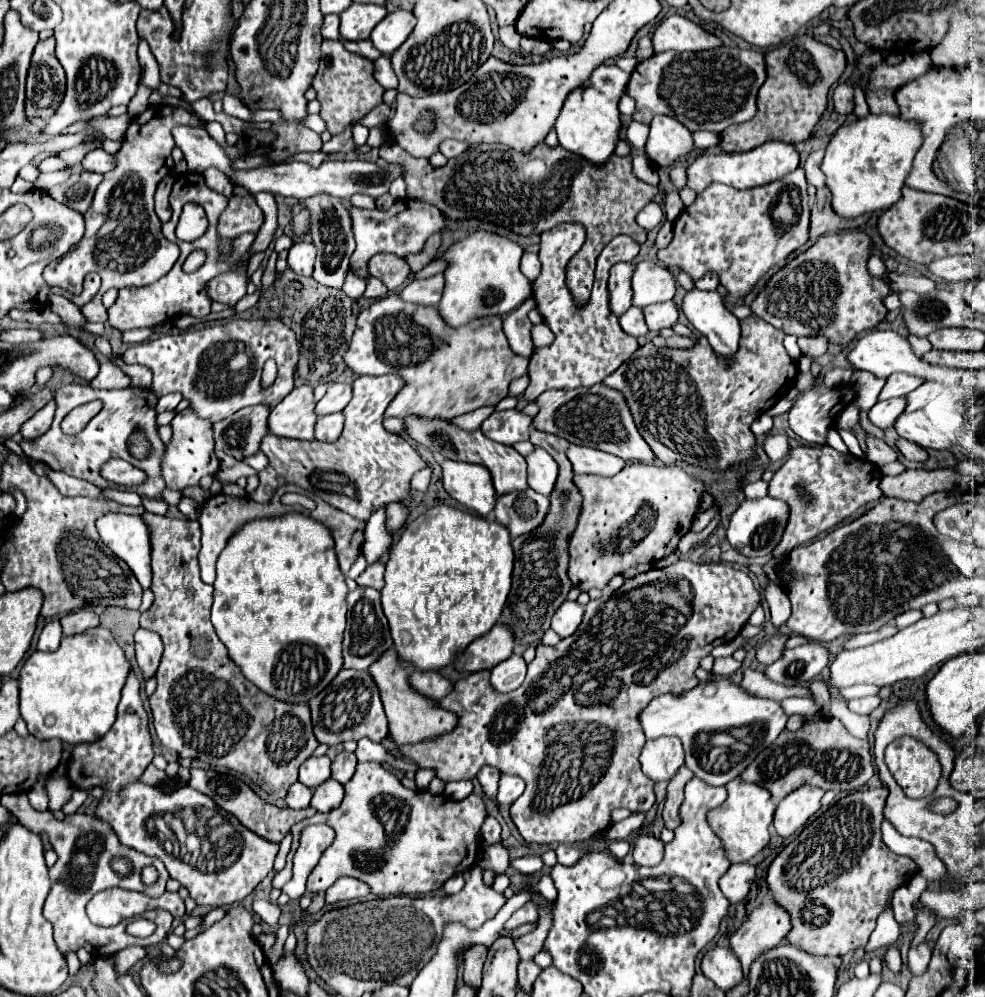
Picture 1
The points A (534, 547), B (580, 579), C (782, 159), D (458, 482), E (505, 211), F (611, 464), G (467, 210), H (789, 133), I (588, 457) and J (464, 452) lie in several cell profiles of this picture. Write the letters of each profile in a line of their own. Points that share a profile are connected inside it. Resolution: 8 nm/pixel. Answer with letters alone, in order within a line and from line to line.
A
B
C
D
E G
F I
H
J

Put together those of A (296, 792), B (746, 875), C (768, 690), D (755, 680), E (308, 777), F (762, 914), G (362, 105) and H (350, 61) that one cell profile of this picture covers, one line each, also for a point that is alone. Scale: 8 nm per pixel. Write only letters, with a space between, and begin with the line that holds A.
A
B
C D
E
F
G H

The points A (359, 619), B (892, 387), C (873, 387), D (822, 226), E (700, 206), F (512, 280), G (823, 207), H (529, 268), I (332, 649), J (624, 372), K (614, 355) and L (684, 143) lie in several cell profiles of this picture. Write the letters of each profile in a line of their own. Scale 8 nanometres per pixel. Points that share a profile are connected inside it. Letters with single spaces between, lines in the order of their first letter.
A
B
C
D G
E
F
H
I
J
K
L

